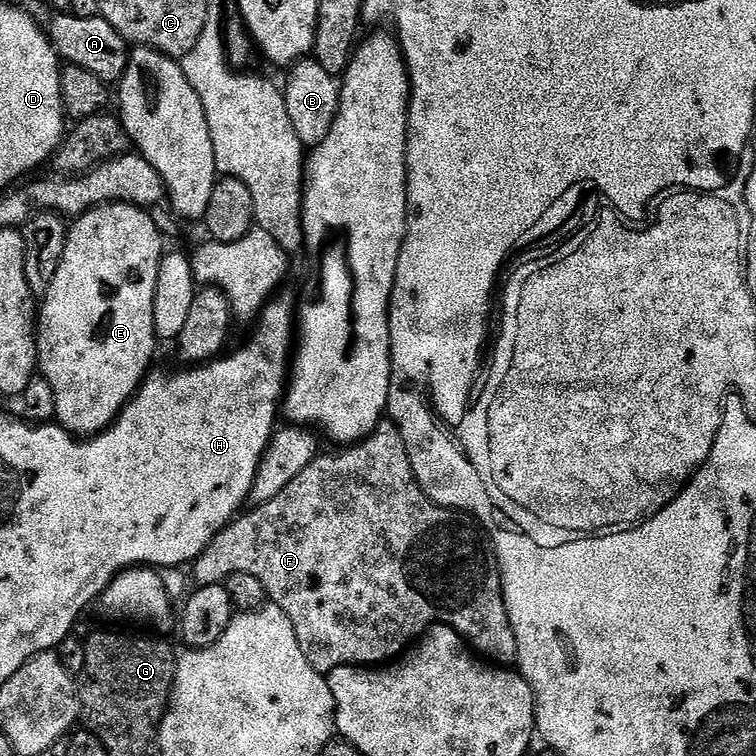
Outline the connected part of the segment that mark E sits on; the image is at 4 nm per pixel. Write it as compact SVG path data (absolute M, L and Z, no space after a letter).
M103 204L94 210L83 212L82 215L75 217L71 221L68 237L66 238L66 250L62 254L58 274L54 274L54 282L50 282L50 290L43 296L42 303L38 308L36 358L39 375L44 376L46 382L50 382L50 387L54 390L55 423L77 438L91 438L97 436L100 432L106 431L120 417L120 411L140 391L144 377L148 375L153 367L152 359L156 356L156 344L158 345L156 327L154 326L154 294L158 286L160 262L166 255L164 245L166 245L166 240L160 235L158 227L151 220L150 211L136 208L132 204Z

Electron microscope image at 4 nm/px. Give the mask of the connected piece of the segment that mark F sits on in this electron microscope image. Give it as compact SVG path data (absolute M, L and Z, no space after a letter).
M382 422L365 440L341 447L336 450L333 456L324 455L317 455L316 460L310 462L310 466L306 466L306 470L302 470L302 474L298 474L298 478L294 478L294 482L290 482L290 486L286 486L286 490L282 490L277 496L270 498L270 502L255 505L251 509L253 512L245 511L243 514L237 515L231 524L227 524L208 543L206 550L190 568L191 579L192 576L196 579L195 587L223 584L234 572L250 574L253 578L258 578L258 582L262 582L262 586L266 590L268 600L278 605L286 614L286 618L290 618L290 622L294 626L294 634L298 634L298 646L302 646L302 654L306 654L306 662L310 662L310 666L314 666L314 670L325 674L347 664L357 666L387 665L389 662L395 661L409 645L419 641L420 637L433 624L450 626L481 657L500 666L515 665L518 642L514 638L514 630L510 626L510 618L504 601L504 587L500 585L500 565L496 563L496 554L489 537L485 535L473 517L450 508L441 508L439 504L432 503L432 499L420 489L414 478L414 470L410 466L410 454L406 454L406 442L402 442L402 434L396 429L396 425L391 422Z

